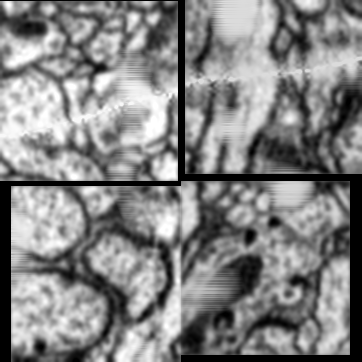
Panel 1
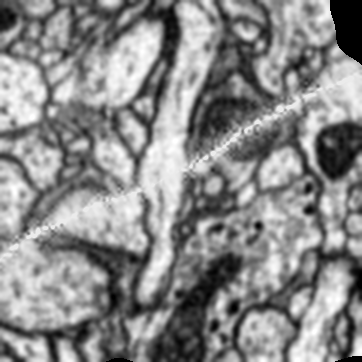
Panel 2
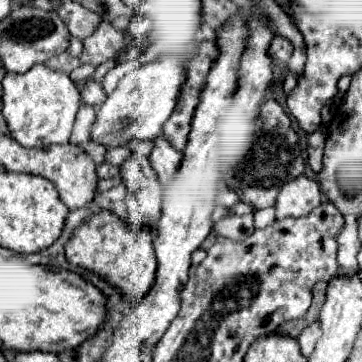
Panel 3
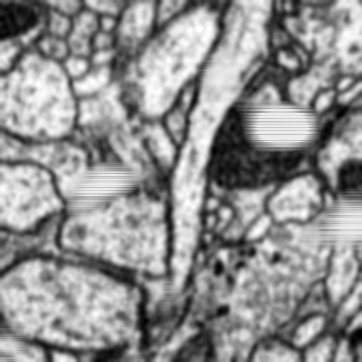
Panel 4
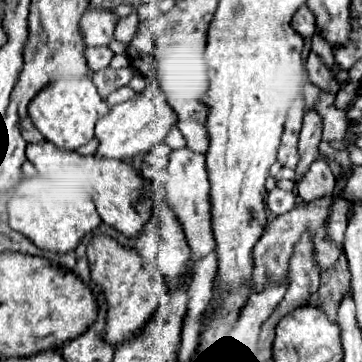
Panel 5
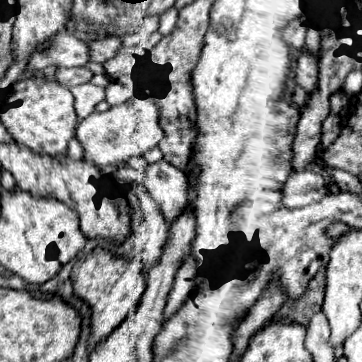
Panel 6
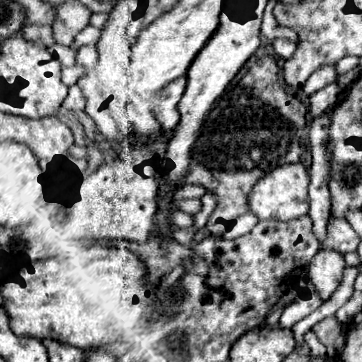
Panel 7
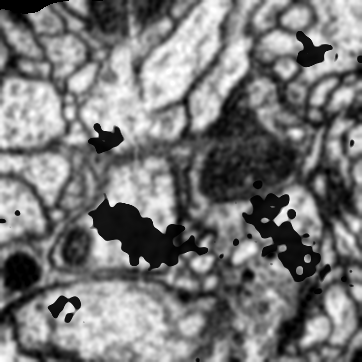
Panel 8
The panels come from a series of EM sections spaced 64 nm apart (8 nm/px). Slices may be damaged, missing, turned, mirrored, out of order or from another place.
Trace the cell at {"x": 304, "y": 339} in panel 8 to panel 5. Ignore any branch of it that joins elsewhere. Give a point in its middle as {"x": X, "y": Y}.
{"x": 355, "y": 351}

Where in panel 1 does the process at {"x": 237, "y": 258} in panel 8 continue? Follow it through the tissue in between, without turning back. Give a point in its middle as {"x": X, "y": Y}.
{"x": 264, "y": 203}

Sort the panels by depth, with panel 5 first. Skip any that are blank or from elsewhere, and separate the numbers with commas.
5, 6, 1, 3, 2, 4, 7, 8

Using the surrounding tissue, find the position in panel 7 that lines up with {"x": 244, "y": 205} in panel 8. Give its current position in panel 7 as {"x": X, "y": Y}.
{"x": 238, "y": 178}

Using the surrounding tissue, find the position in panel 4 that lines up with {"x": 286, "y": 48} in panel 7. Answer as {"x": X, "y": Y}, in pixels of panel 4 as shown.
{"x": 293, "y": 63}

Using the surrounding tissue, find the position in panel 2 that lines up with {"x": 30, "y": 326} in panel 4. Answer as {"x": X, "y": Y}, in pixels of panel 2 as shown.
{"x": 26, "y": 313}

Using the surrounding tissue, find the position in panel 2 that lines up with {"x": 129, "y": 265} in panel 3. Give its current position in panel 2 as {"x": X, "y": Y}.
{"x": 117, "y": 242}

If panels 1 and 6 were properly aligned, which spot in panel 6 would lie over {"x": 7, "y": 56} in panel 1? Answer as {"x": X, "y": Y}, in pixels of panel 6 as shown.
{"x": 19, "y": 63}

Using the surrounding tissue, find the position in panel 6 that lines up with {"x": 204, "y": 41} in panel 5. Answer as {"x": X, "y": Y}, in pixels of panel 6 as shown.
{"x": 188, "y": 64}

